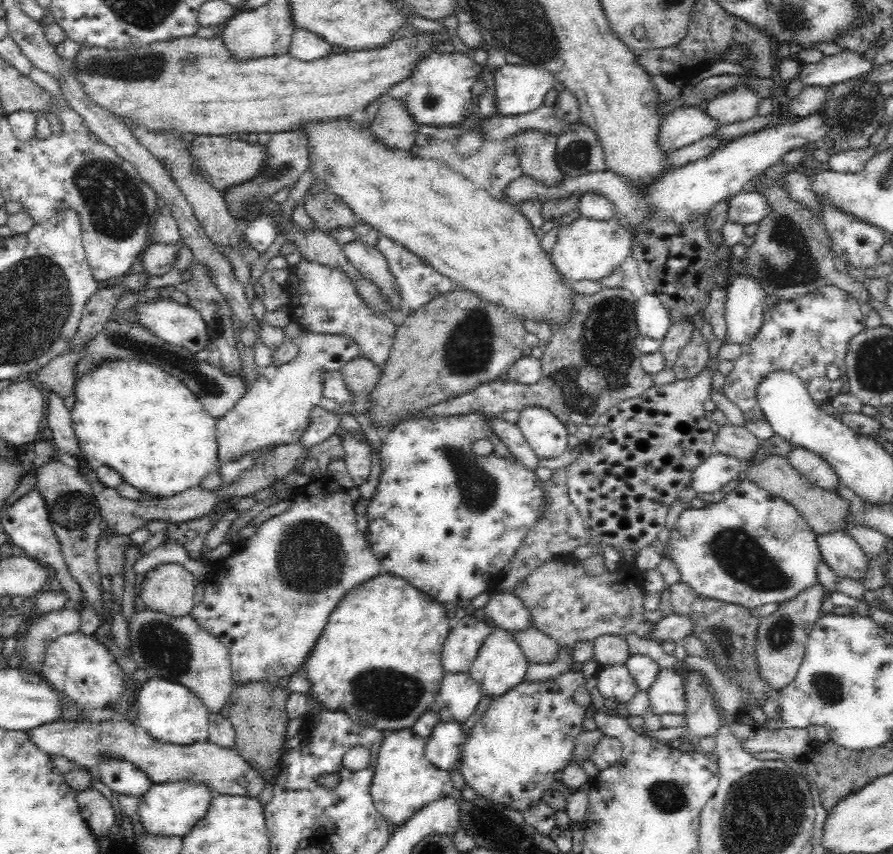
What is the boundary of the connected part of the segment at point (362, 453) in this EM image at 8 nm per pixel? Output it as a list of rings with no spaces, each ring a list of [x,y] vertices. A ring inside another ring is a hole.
[[[347,431],[339,436],[341,452],[345,456],[343,459],[348,473],[352,477],[354,487],[359,488],[367,482],[368,476],[370,476],[372,465],[371,448]]]

